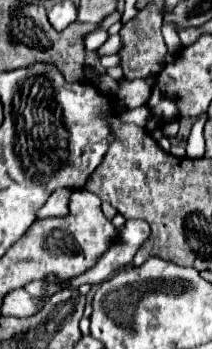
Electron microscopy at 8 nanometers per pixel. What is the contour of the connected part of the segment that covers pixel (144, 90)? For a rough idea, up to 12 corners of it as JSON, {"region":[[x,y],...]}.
{"region":[[144,78],[122,80],[118,98],[128,108],[148,102],[152,88]]}

